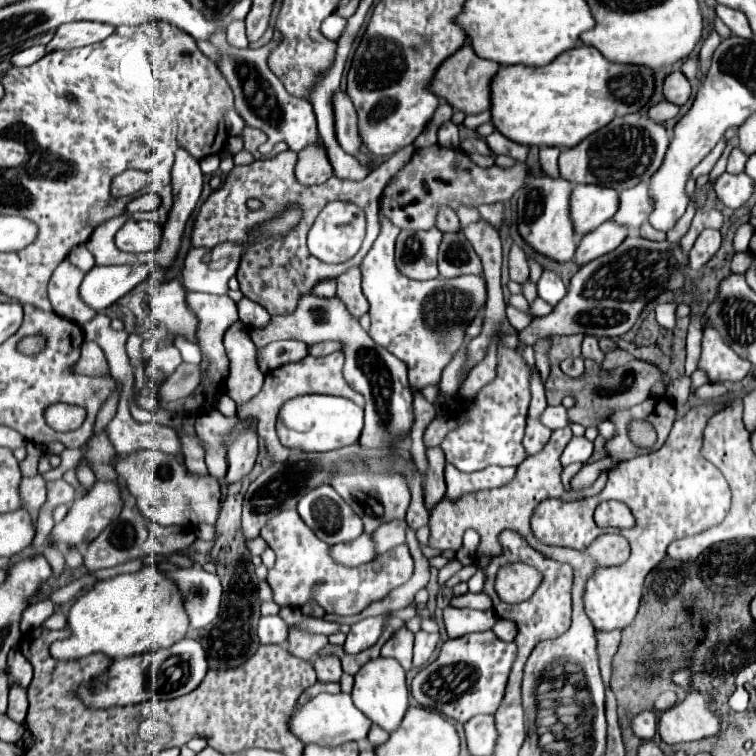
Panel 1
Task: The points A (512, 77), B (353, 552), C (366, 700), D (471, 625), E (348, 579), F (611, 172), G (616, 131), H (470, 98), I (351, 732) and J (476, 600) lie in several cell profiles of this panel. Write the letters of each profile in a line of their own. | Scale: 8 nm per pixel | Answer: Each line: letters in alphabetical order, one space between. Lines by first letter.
A
B
C
D
E
F G
H
I
J

